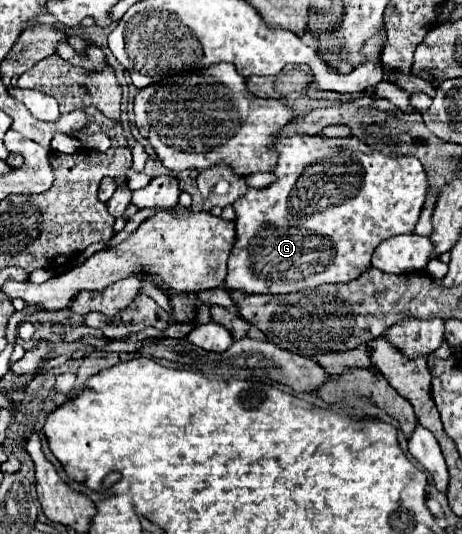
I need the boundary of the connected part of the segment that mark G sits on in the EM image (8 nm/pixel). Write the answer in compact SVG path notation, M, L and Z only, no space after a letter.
M323 134L315 136L283 136L273 144L273 150L277 152L277 166L273 174L277 176L273 184L267 188L247 188L247 192L233 202L235 210L235 226L237 226L237 240L235 246L229 254L229 272L223 282L225 288L229 290L241 290L245 294L291 294L291 292L303 292L321 284L329 282L349 282L355 280L361 272L365 272L371 266L371 256L375 248L397 234L411 234L415 230L415 224L419 220L423 202L425 202L425 192L427 192L427 172L419 158L415 156L393 156L393 154L383 154L365 142L361 142L355 136L349 138L327 138Z

